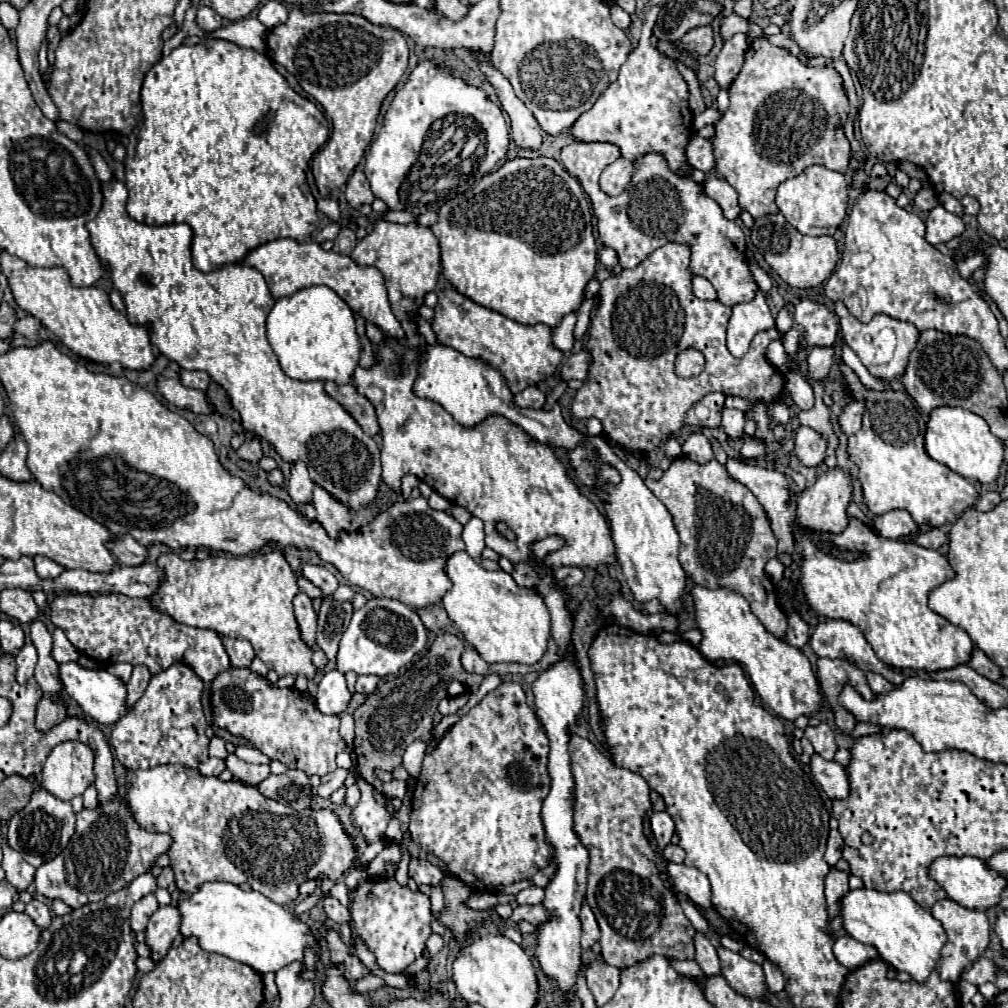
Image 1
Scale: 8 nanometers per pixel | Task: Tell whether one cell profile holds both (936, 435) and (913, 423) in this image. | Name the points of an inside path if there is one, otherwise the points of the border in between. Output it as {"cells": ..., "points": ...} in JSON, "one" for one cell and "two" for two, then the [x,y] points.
{"cells":"two","points":[[926,415],[924,447],[927,454],[935,462],[948,466],[953,472],[957,472],[957,474],[974,481],[978,485]]}

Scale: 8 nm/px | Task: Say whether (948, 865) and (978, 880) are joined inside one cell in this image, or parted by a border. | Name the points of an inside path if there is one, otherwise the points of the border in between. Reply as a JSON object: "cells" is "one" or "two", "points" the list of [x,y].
{"cells":"one","points":[[965,869]]}

